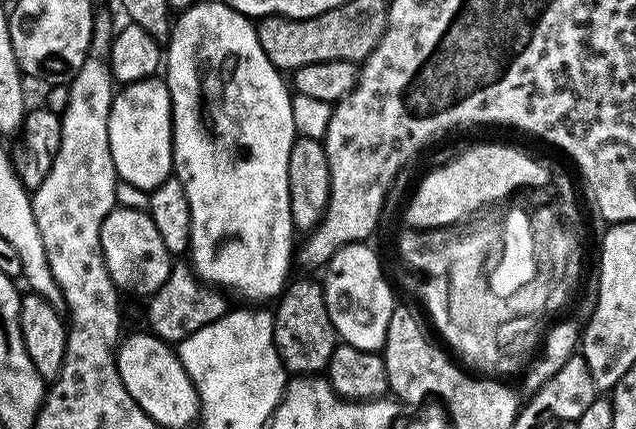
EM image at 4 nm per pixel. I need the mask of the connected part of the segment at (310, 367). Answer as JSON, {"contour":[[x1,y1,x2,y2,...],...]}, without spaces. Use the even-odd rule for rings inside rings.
{"contour":[[302,276,299,282,291,281,282,291,273,307,274,343,282,361,282,367,294,376,318,376,329,367,330,357,340,339,328,316,328,304,322,291,322,282]]}

